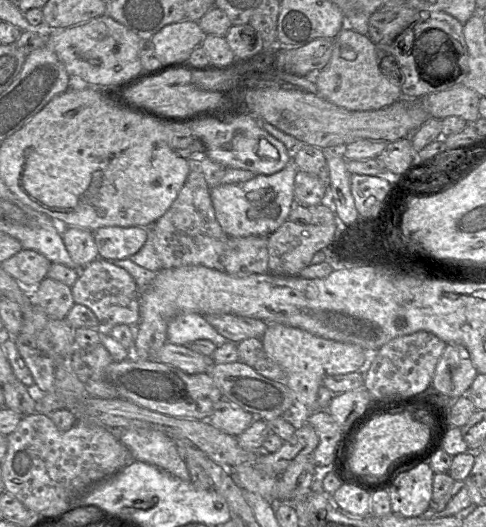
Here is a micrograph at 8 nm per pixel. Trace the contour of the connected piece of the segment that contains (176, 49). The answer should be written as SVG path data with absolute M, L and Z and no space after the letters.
M185 19L166 25L152 36L151 41L160 62L170 64L190 58L205 35L198 22Z

